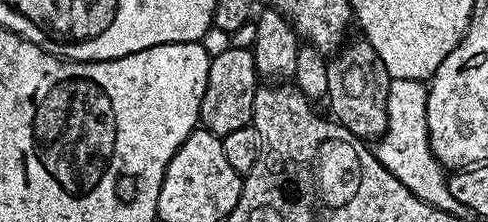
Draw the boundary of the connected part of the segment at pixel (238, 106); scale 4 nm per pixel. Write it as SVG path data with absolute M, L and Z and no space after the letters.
M229 45L225 51L217 55L215 52L208 64L206 89L200 94L200 123L203 130L223 137L226 133L234 133L234 129L249 126L257 86L256 62L249 48Z

